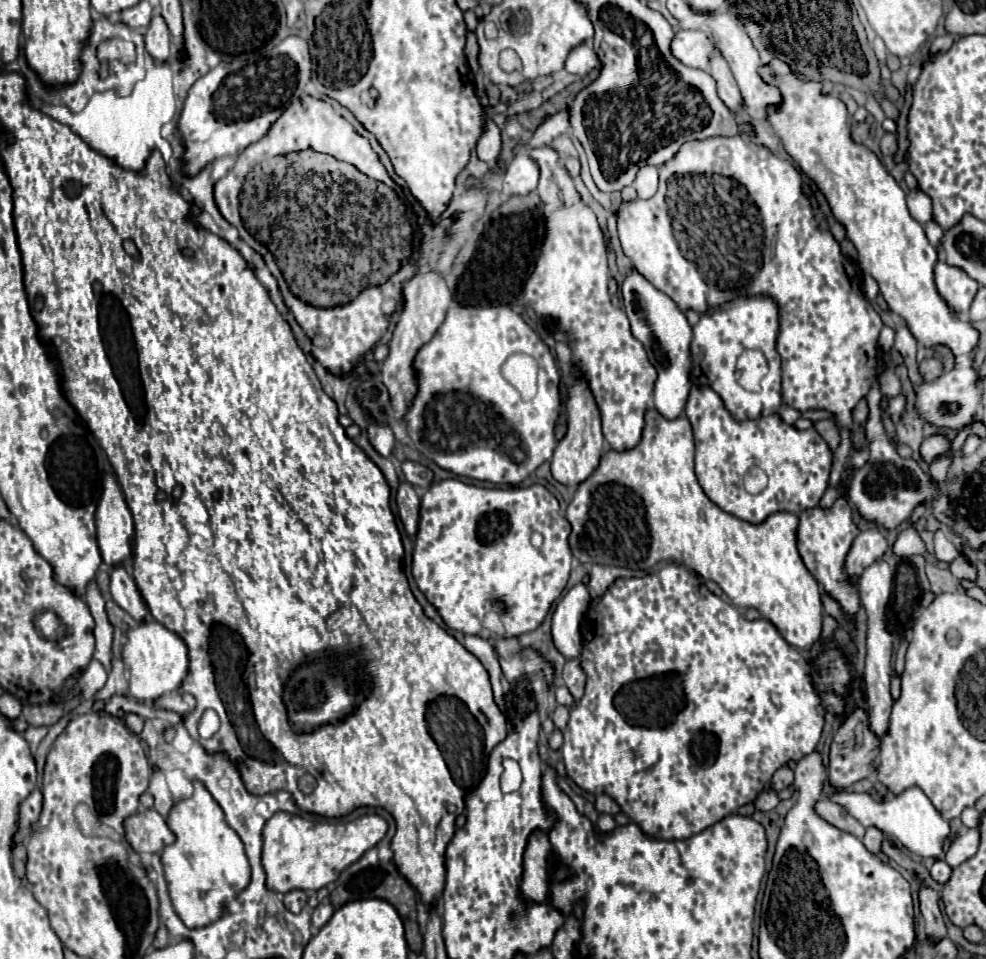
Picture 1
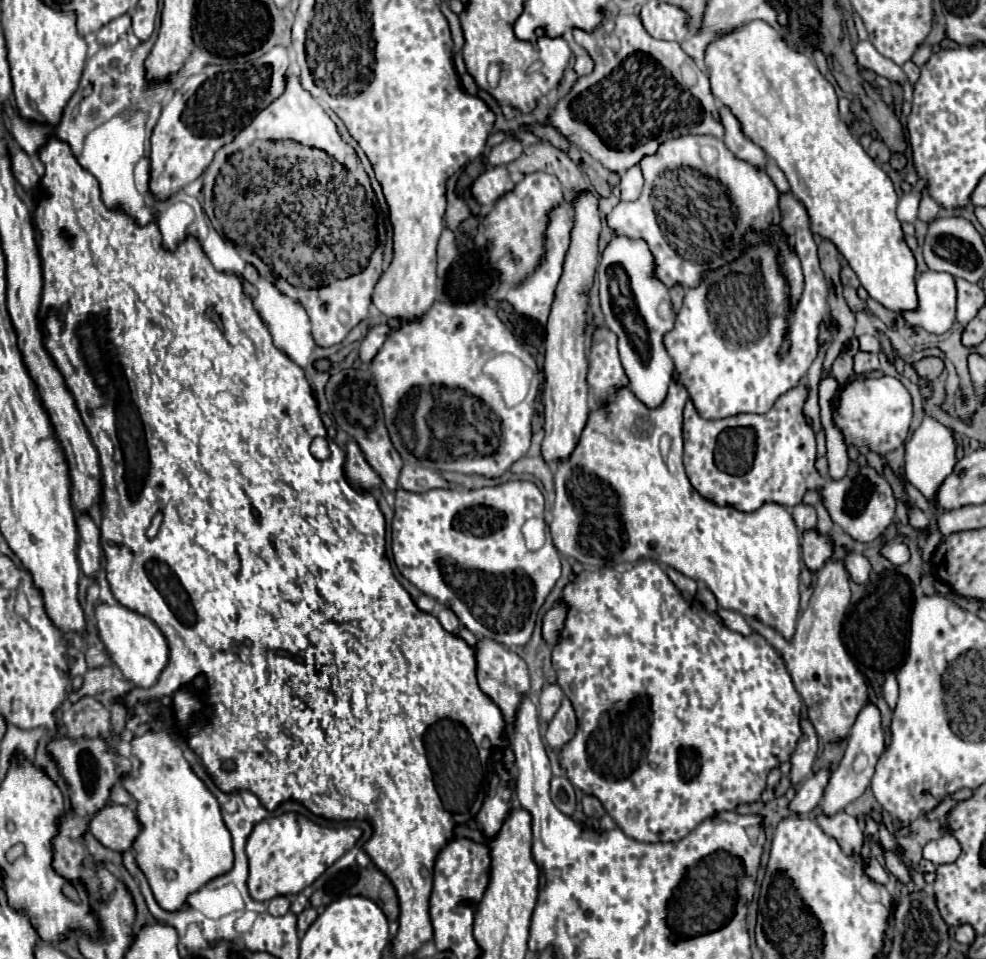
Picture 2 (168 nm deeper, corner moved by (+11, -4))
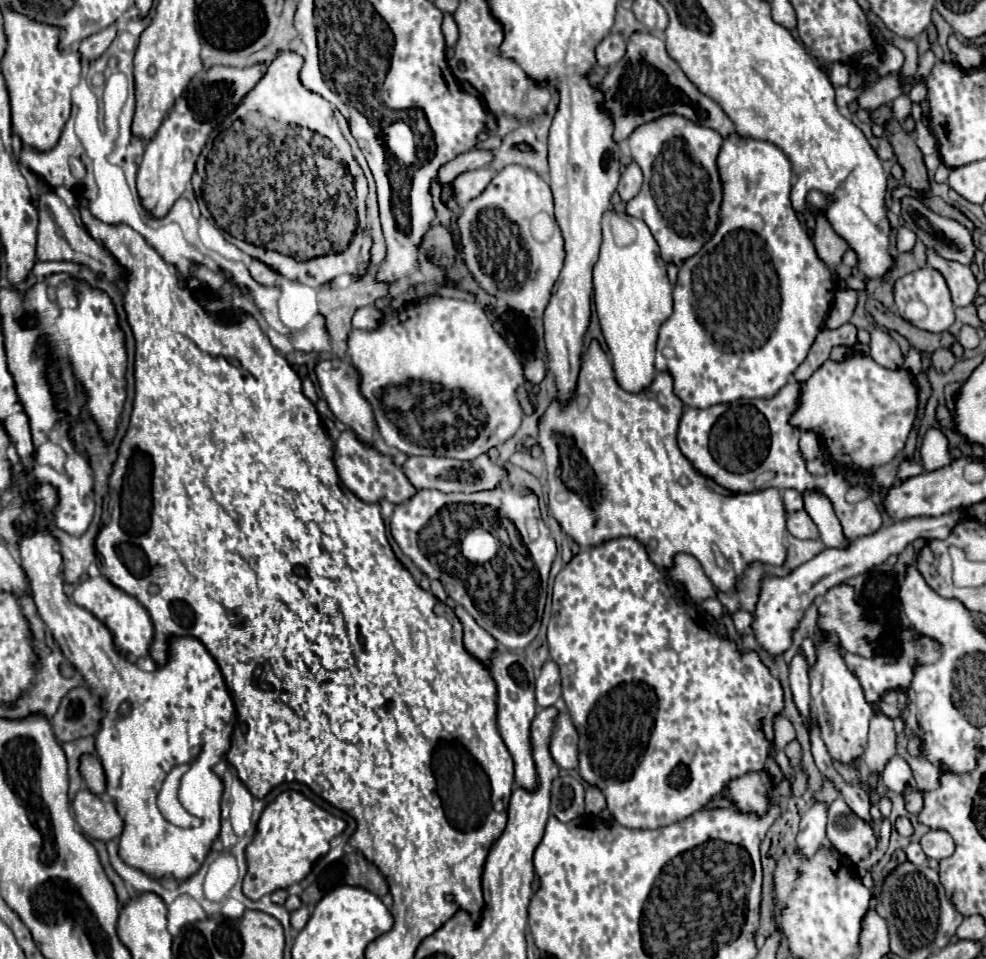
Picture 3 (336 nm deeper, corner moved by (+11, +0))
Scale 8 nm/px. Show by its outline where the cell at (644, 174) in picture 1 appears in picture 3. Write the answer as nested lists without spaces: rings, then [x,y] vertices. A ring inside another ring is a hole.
[[[631,162],[631,164],[625,168],[625,172],[623,172],[621,180],[619,180],[617,192],[619,192],[621,200],[623,200],[623,202],[629,202],[633,196],[637,196],[637,192],[641,190],[641,184],[643,184],[641,168],[639,168],[635,162]]]

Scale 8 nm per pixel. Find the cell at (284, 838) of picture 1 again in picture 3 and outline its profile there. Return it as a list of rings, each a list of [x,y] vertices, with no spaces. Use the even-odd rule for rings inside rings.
[[[281,792],[271,804],[265,806],[253,842],[247,846],[247,874],[243,878],[243,894],[251,900],[259,900],[265,894],[273,894],[277,888],[289,888],[301,882],[313,862],[329,852],[329,842],[335,834],[341,834],[345,822],[335,818],[301,792]]]

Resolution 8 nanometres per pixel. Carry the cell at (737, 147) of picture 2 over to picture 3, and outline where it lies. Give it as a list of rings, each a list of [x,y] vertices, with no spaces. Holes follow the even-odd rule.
[[[731,134],[717,156],[723,184],[721,224],[697,256],[681,264],[673,286],[673,314],[661,326],[655,368],[673,376],[675,394],[691,408],[709,408],[739,398],[771,398],[785,384],[807,352],[829,314],[835,282],[791,206],[791,162],[771,142]]]

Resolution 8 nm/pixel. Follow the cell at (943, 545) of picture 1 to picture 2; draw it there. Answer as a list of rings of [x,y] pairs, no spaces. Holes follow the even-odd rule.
[[[915,506],[909,510],[909,524],[911,524],[913,528],[921,530],[921,532],[925,532],[925,530],[929,528],[929,520],[927,520],[925,512],[921,512],[921,510],[915,508]]]

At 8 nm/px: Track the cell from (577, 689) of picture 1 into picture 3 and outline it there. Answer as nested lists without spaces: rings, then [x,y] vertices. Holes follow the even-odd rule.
[[[561,712],[555,722],[555,730],[551,736],[551,756],[555,758],[559,768],[573,770],[577,768],[577,730],[567,712]]]

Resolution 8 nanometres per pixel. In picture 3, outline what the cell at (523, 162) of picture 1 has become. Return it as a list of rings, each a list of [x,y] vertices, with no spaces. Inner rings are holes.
[[[479,168],[479,170],[469,170],[469,172],[463,172],[459,174],[451,186],[453,186],[453,198],[457,202],[459,208],[463,208],[471,198],[479,196],[487,184],[491,182],[495,172],[487,170],[487,168]]]

